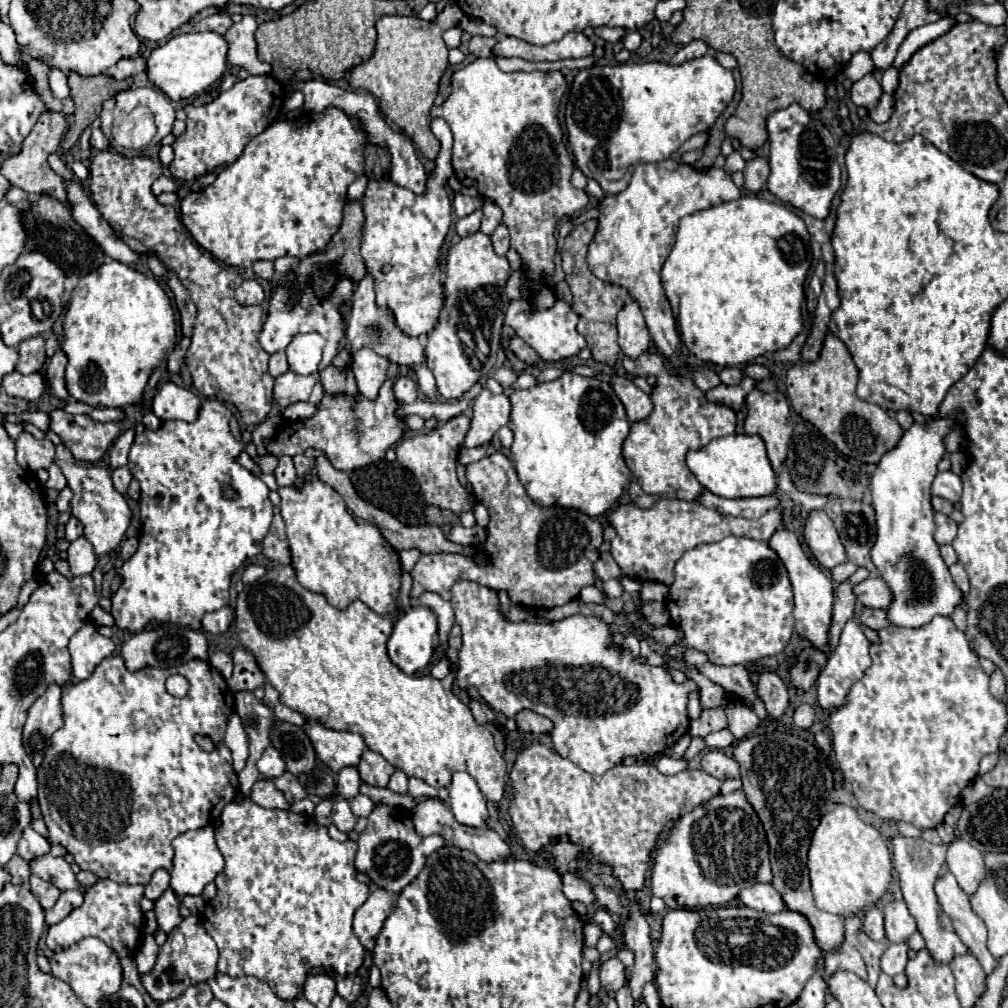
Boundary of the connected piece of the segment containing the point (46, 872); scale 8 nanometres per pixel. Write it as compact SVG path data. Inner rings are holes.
M50 854L42 856L42 860L32 860L30 868L36 876L40 876L42 880L52 882L58 890L78 890L82 894L86 894L86 886L82 886L72 870L72 866L64 860L64 858L54 858Z

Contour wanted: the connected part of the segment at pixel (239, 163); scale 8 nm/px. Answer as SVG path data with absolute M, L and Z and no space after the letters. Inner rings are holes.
M326 108L320 114L306 112L298 120L274 122L248 142L242 156L226 166L214 184L182 200L182 222L204 250L228 266L252 268L254 260L276 260L280 256L304 258L324 250L340 228L348 186L364 174L364 146L366 132L360 122L340 108Z

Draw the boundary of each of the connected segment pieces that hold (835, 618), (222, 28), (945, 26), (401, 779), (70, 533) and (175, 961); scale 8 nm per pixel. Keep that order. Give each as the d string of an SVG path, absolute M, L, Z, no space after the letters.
M842 582L836 590L836 602L834 602L834 614L832 614L832 626L830 626L830 652L836 648L840 632L844 624L852 618L856 606L856 594L852 582Z
M216 14L216 16L208 16L208 18L202 18L200 22L192 22L194 30L196 32L206 32L206 30L212 30L212 32L218 32L218 34L224 34L230 26L232 26L232 20L228 14Z
M948 16L948 18L940 18L938 22L932 22L932 24L926 24L926 26L922 26L922 28L912 30L912 32L906 36L906 40L902 42L900 52L896 54L894 68L900 70L900 68L912 58L912 54L914 54L918 48L922 48L922 46L930 44L932 40L936 40L938 36L946 34L954 24L956 24L956 20Z
M396 770L396 772L394 772L394 776L392 776L392 778L390 778L390 782L388 782L388 788L390 788L392 792L406 794L406 792L408 792L408 776L406 776L404 772Z
M70 516L68 524L66 524L66 540L68 540L68 542L72 542L72 540L80 538L80 536L82 536L82 532L84 532L84 526L80 524L80 520L78 520L78 518L74 518L74 516Z
M188 916L182 920L182 924L178 926L178 930L184 934L186 938L186 952L178 954L172 948L166 948L166 944L160 948L156 966L150 974L142 976L142 984L146 988L146 992L156 1000L156 1002L166 1002L170 998L180 996L188 986L194 986L198 982L204 982L212 976L216 976L216 962L218 962L218 948L216 942L212 940L212 936L204 930L204 926L200 924L200 920L196 916Z

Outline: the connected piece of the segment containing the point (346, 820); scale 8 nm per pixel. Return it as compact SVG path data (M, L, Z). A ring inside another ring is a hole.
M334 800L332 802L332 822L340 832L352 832L354 824L356 824L356 816L350 810L350 802L348 800Z

